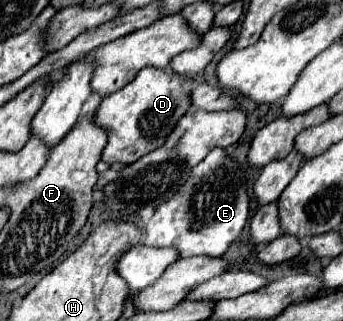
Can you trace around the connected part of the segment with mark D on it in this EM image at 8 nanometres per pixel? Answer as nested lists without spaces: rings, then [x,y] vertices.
[[[146,67],[126,87],[118,89],[110,97],[104,97],[94,113],[94,123],[108,135],[108,143],[102,151],[102,161],[108,165],[130,165],[142,155],[160,147],[166,135],[174,129],[176,121],[190,107],[186,81],[188,77],[180,77],[172,71]]]

